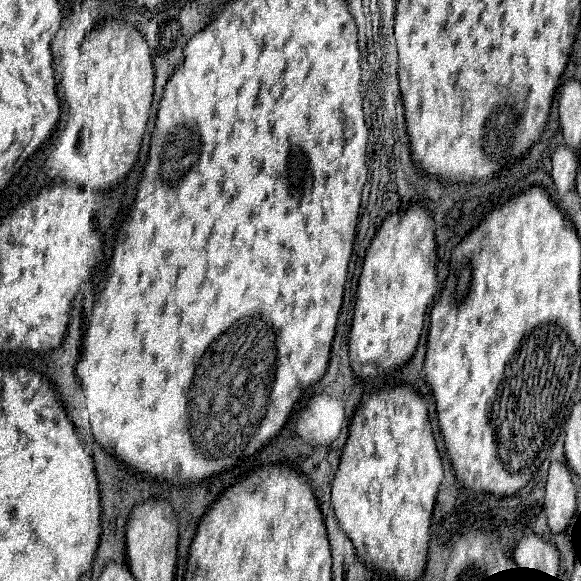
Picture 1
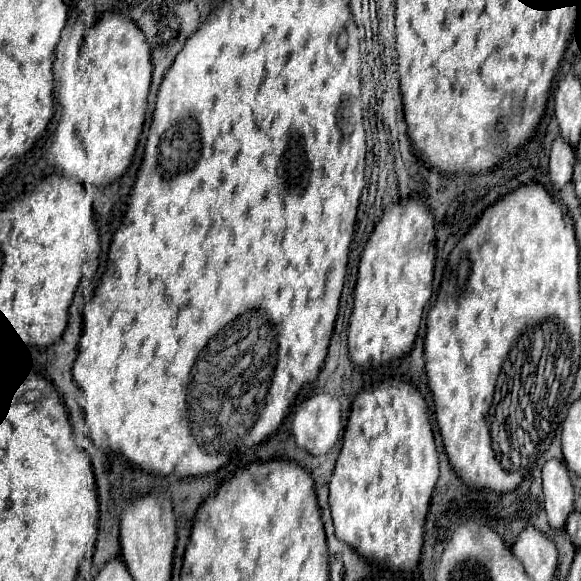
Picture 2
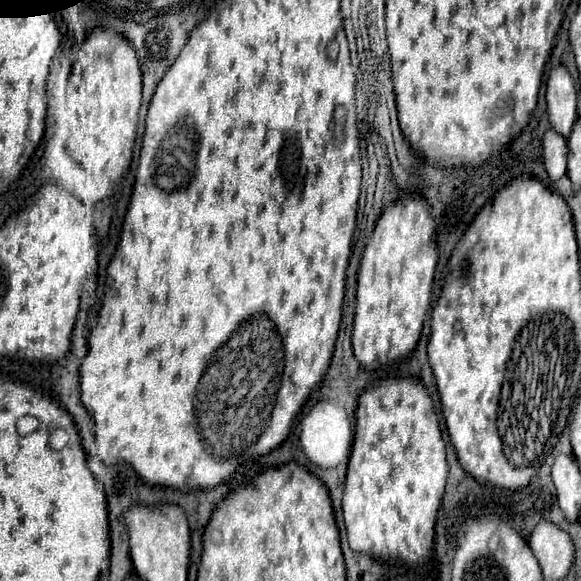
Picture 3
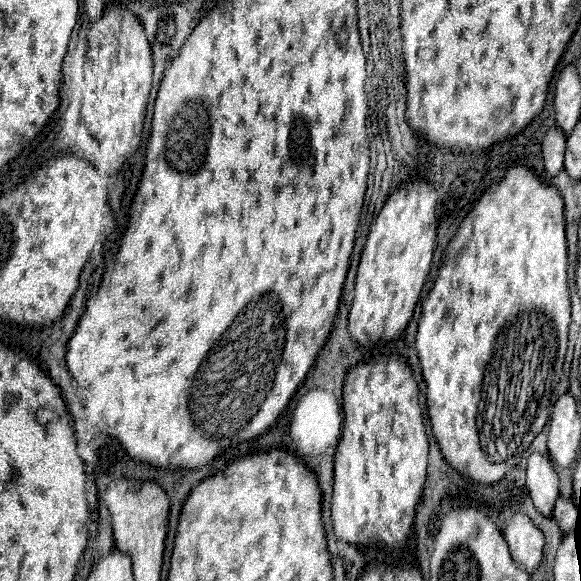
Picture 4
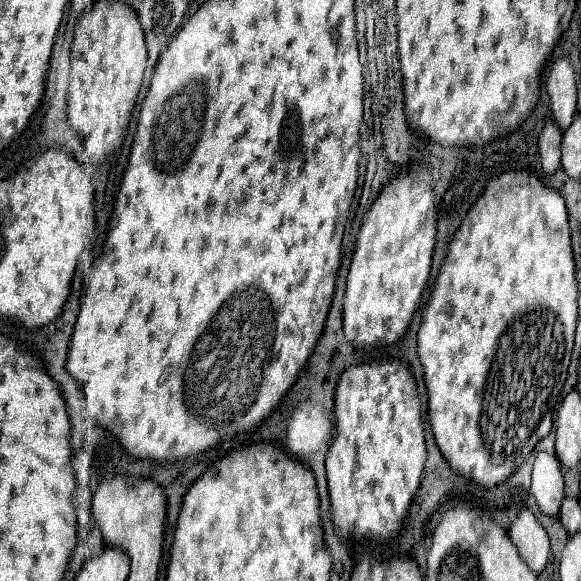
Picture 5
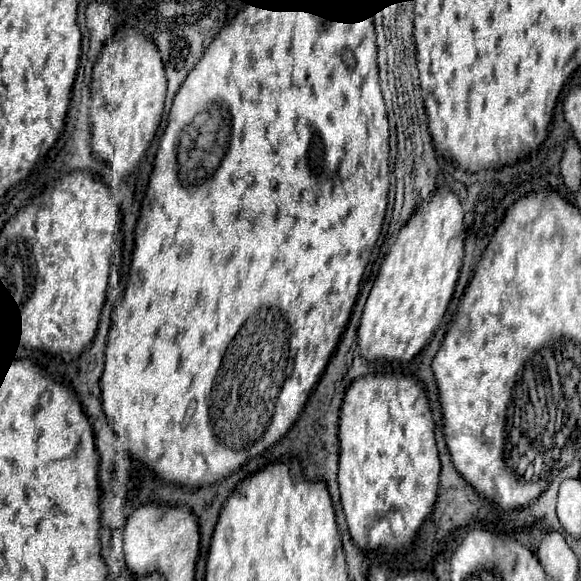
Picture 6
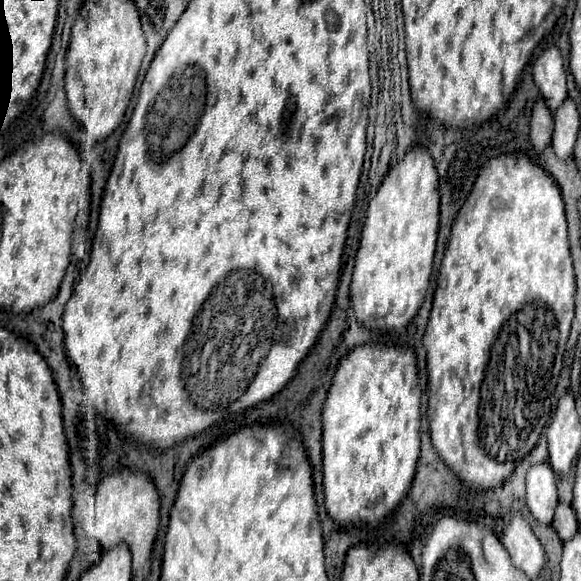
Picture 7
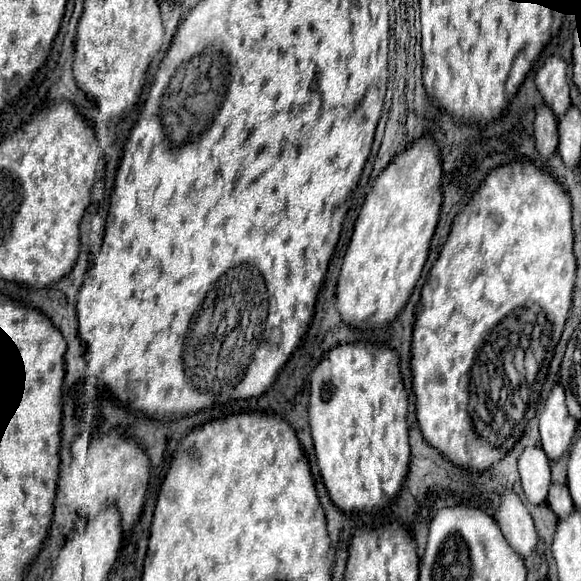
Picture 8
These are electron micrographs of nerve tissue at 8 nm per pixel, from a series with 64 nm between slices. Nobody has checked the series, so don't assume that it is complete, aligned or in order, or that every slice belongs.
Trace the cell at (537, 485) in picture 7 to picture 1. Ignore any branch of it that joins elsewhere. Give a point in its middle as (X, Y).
(560, 492)

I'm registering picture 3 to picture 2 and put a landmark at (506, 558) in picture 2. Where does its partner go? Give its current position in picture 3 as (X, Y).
(524, 557)

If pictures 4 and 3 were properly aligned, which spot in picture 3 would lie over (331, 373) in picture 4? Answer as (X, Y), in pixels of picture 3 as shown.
(337, 389)

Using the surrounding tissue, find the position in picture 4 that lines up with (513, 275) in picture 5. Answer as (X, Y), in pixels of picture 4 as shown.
(506, 271)

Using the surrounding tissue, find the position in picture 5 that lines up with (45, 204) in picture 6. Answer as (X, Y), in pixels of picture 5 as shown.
(20, 173)

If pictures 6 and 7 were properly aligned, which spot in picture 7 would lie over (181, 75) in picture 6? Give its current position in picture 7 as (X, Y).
(160, 40)

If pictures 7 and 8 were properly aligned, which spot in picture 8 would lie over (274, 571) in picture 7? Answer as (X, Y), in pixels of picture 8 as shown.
(277, 557)

